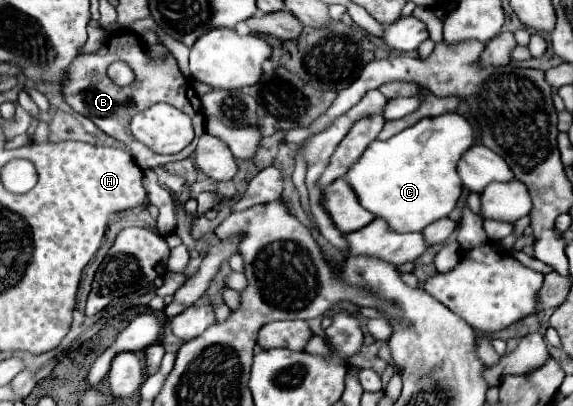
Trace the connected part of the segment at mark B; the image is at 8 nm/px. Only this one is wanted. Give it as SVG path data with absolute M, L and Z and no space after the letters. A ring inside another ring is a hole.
M121 32L121 34L111 36L105 42L105 46L101 46L101 50L97 54L77 56L73 60L73 64L69 64L69 68L65 68L65 80L61 80L59 90L65 98L65 102L75 112L87 116L97 128L101 128L105 134L113 136L115 140L123 142L125 146L129 146L131 140L133 140L133 136L129 132L131 118L137 112L147 110L155 102L167 102L167 104L179 108L181 112L185 112L193 120L195 140L205 132L205 116L203 116L203 110L201 110L201 100L197 98L197 94L193 94L191 82L185 80L185 76L181 76L173 56L169 54L163 60L149 60L145 48L141 46L141 38L133 32ZM117 60L127 62L133 68L133 72L135 72L133 84L117 86L107 76L107 68ZM193 100L195 100L195 108L193 108Z

